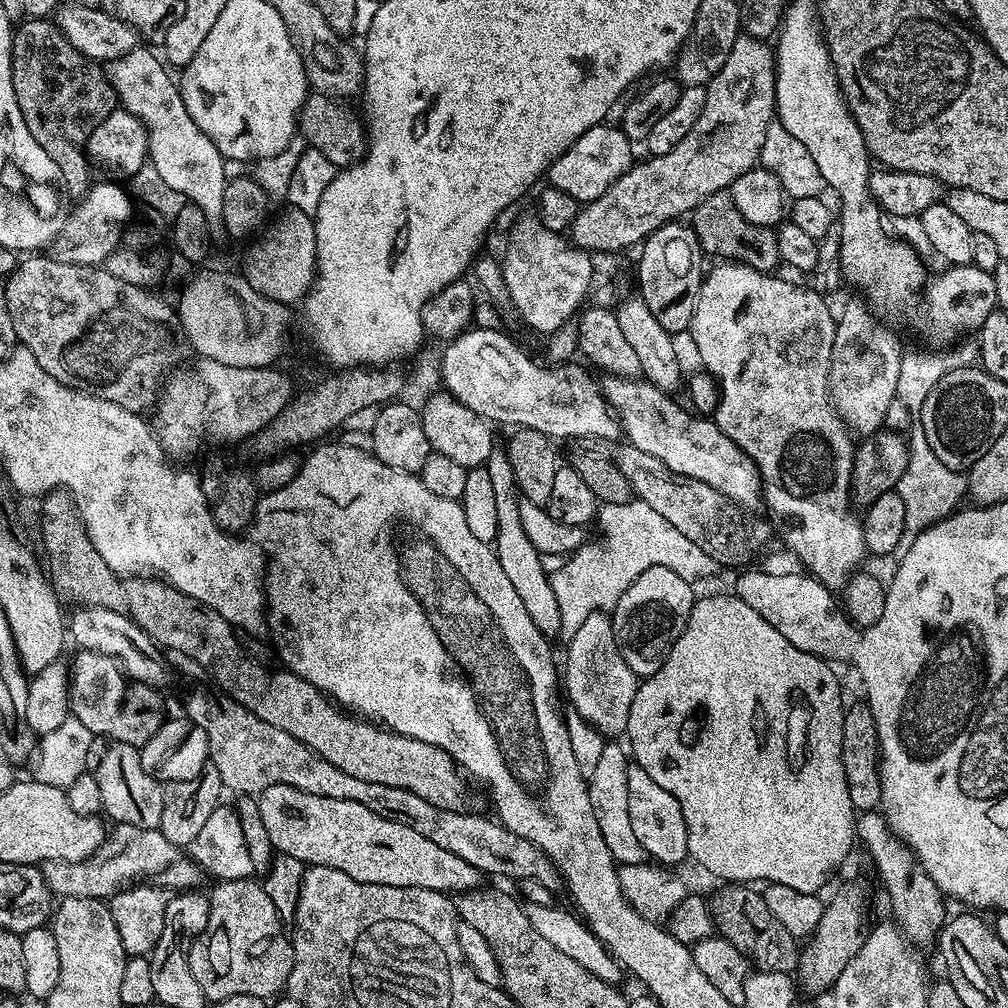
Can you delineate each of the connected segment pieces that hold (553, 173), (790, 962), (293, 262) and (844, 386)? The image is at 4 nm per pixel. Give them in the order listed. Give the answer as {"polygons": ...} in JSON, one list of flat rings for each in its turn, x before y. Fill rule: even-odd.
{"polygons":[[[608,122,595,124,593,128,586,130,586,134,582,134,573,144,569,144,567,150,548,167,547,183,551,187,561,188,581,205,606,194,608,187,618,178,622,178,622,174,626,174,626,170,634,163,633,141,629,140,619,127,612,125,611,128,610,125]],[[728,882,711,897,715,931,734,946,738,946,738,950,759,971,795,973,800,967,802,951,797,937,791,936,782,926,782,922,778,922,778,918,770,914,770,906,766,906,763,895,752,888,755,887,744,882]],[[293,208,287,211,274,218,247,250,242,275,264,297,289,305,301,301,315,283,317,232,315,219,309,213]],[[863,299,848,300,844,309,838,312,834,346,832,347,832,361,830,362,830,378,828,379,828,392,832,396,832,405,837,414,844,419,844,423,857,437,872,436,884,428,886,410,890,402,896,400,898,390,898,370,902,347,900,340,883,324,885,321]]]}

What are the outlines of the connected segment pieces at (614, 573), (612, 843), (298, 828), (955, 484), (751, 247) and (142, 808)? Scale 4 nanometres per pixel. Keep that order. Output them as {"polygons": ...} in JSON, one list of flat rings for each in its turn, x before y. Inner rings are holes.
{"polygons":[[[637,498,626,503,601,505,599,524,604,541,587,541,578,551,571,553,550,576,552,590,558,601,563,637,572,637,590,614,613,610,634,579,654,566,673,570,674,574,691,584,698,584,698,581,710,577,718,570,716,560,710,558,690,538,680,534,662,514]],[[610,740,604,745,600,761,594,766,592,775,588,781,587,793,590,797,590,806,593,807,594,816,598,821,598,828,602,832,602,838,606,841,612,859,619,865,634,865,646,862,648,855,642,842,635,837,631,829,630,806,627,805,627,775,630,763,627,751,618,744,619,741]],[[272,785,258,796,263,825,270,836,273,849,281,856,298,858,305,866,317,864,337,868,350,878,378,886,402,886,403,888,425,888,445,894,463,894,479,889,482,873,465,859,450,850,442,849,430,842,423,834,404,825,401,821,379,817,359,802,342,801,340,798,319,797,290,785]],[[913,421,908,431,908,443,910,449,909,466,902,474,895,491,905,507,906,529,902,532,900,548,907,550,912,548,918,534,932,524,951,515,956,509,960,498,967,493,967,477,958,471,952,471,949,467,942,466,937,455,930,450,924,425,920,421]],[[728,190,710,194,706,202,699,204,696,211,691,213,690,226,696,231,700,249,709,257,720,256,716,258,724,262,748,264,754,270,769,274,779,269,776,267,781,267,776,228,748,222,732,201]],[[115,742,107,745,109,748,100,756,96,768,94,764,94,775,98,782,98,791,102,793,103,815,109,821,116,824,129,824,130,826,142,826,143,828,159,828,162,822,162,798,164,797,164,784,153,773,142,770,140,761,140,749,134,744,117,744]]]}

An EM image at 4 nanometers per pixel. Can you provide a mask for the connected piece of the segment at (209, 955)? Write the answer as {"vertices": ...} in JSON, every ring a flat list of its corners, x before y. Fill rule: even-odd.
{"vertices":[[256,878,221,880,215,887,208,896,206,930,188,950,190,974,202,986,205,1001,217,1002,236,994,272,998,283,993,294,966,294,950,285,921,274,910,263,883]]}

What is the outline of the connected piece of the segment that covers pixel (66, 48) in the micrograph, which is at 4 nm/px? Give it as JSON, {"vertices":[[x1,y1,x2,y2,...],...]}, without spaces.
{"vertices":[[28,18,23,22,17,23,12,33,12,77,18,110,22,110,22,118,26,118,30,134,34,134,34,142,38,142,38,146,54,158,58,170,62,170,69,197,80,198,90,187,90,161,86,151,88,135,118,107,117,94,108,80,107,71,97,61,70,46,66,34,62,34,55,22,48,18]]}

